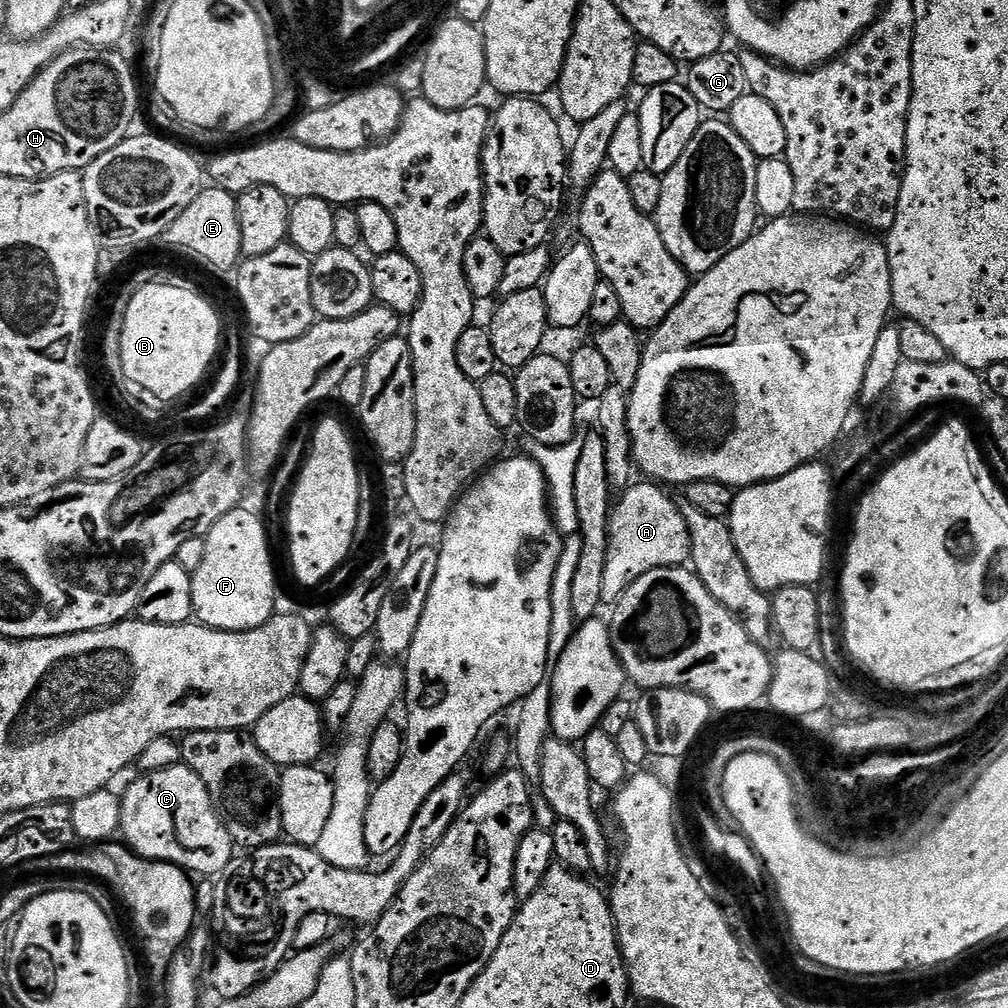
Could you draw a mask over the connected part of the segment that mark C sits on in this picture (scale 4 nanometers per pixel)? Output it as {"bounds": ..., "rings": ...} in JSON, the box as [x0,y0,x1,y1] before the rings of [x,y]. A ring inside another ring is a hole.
{"bounds":[119,763,234,878],"rings":[[[183,763],[137,777],[122,792],[119,835],[123,843],[148,860],[167,860],[189,873],[201,872],[204,878],[219,876],[234,859],[234,845],[202,778]]]}

